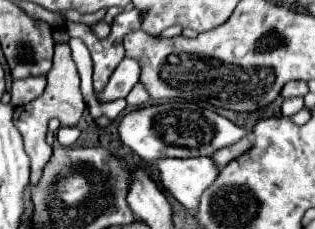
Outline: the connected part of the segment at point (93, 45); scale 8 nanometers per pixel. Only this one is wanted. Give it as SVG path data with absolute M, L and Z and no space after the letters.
M67 22L67 32L71 36L79 36L85 46L91 50L91 58L93 58L93 88L95 92L101 92L105 88L105 84L109 82L113 70L117 68L117 64L123 60L125 56L125 48L121 40L99 40L89 26L85 24L71 24Z

